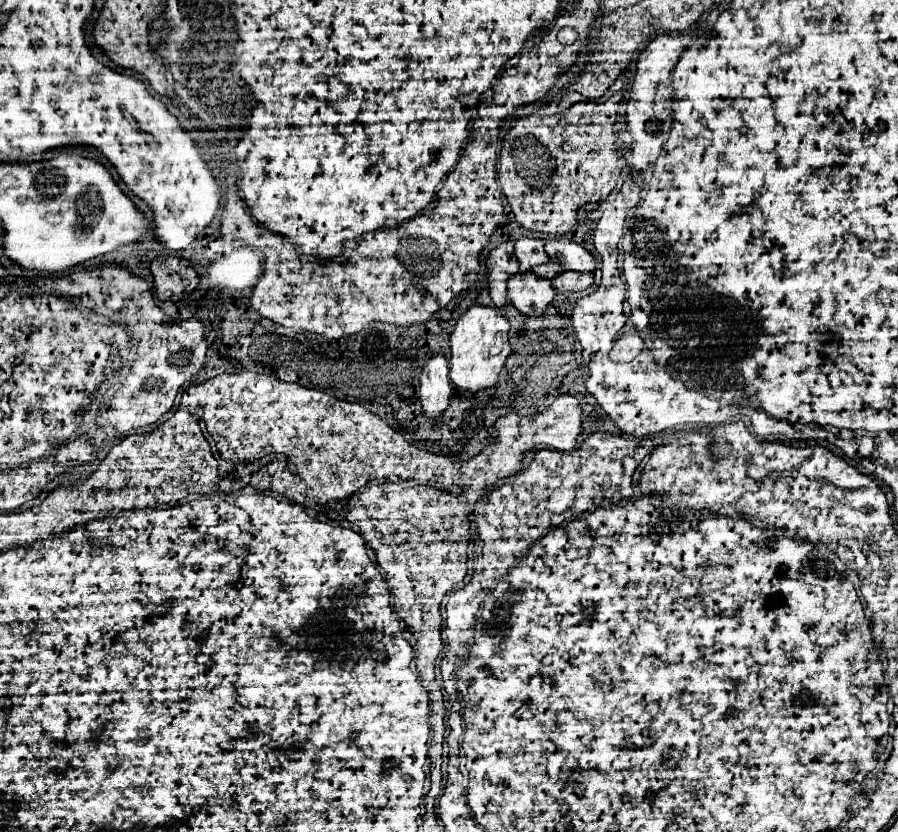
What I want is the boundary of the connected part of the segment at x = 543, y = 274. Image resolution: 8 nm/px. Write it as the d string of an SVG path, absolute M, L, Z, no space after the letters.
M547 262L547 264L541 264L541 266L533 268L533 274L537 278L547 278L547 280L555 278L559 272L563 272L563 268L561 268L561 264L555 264L555 262Z

